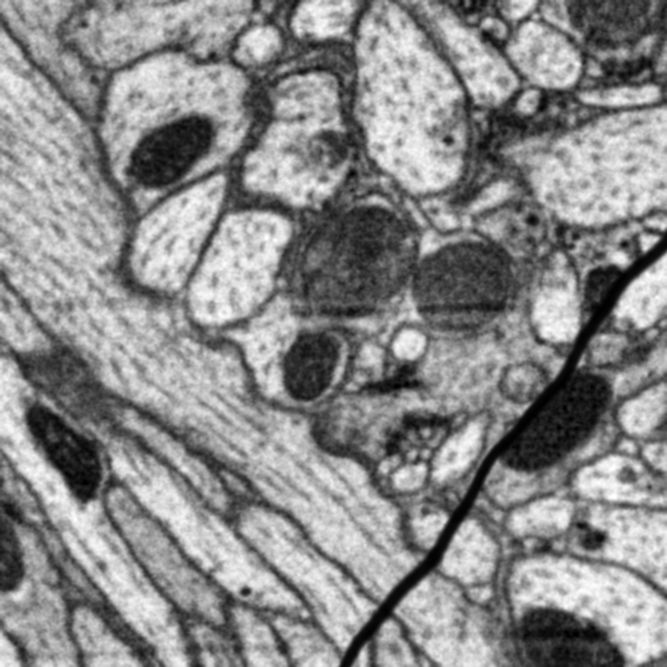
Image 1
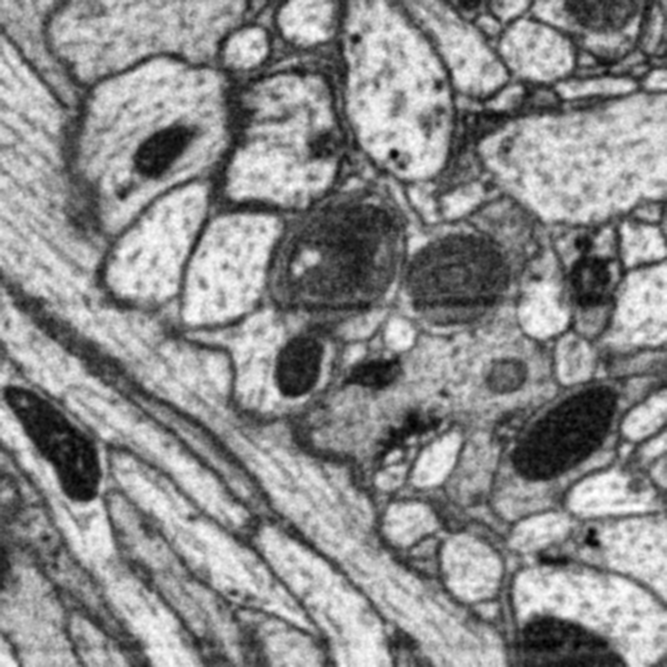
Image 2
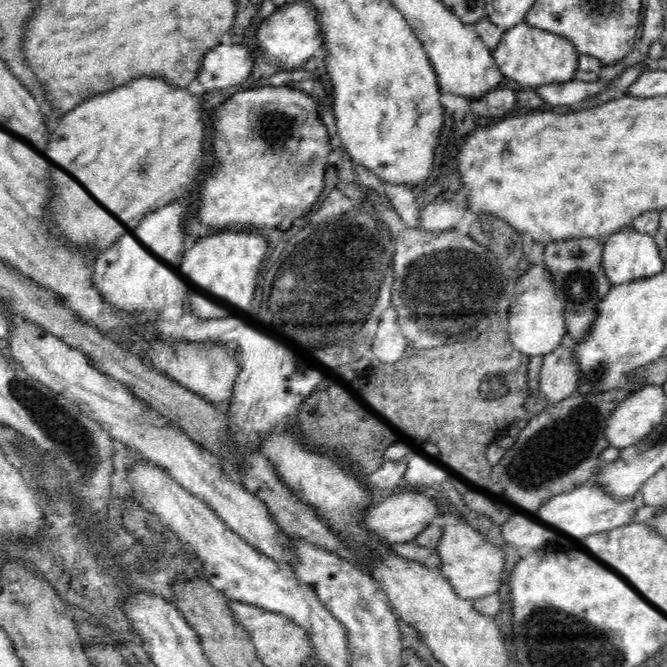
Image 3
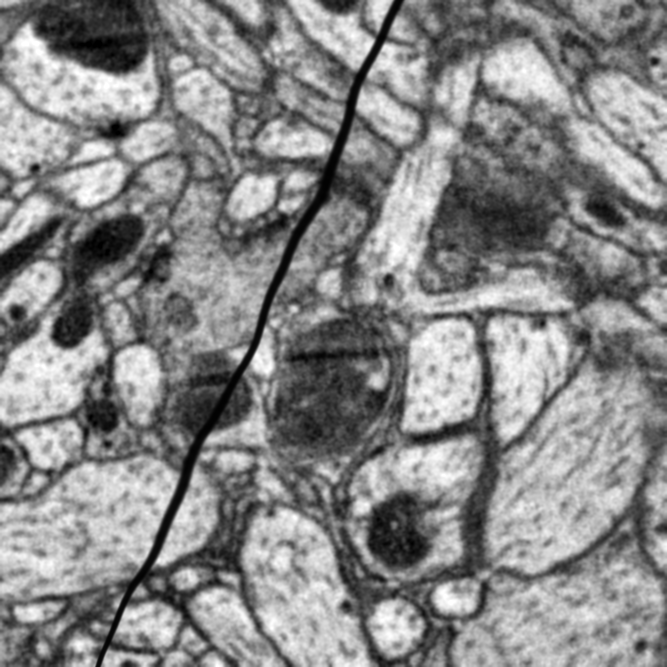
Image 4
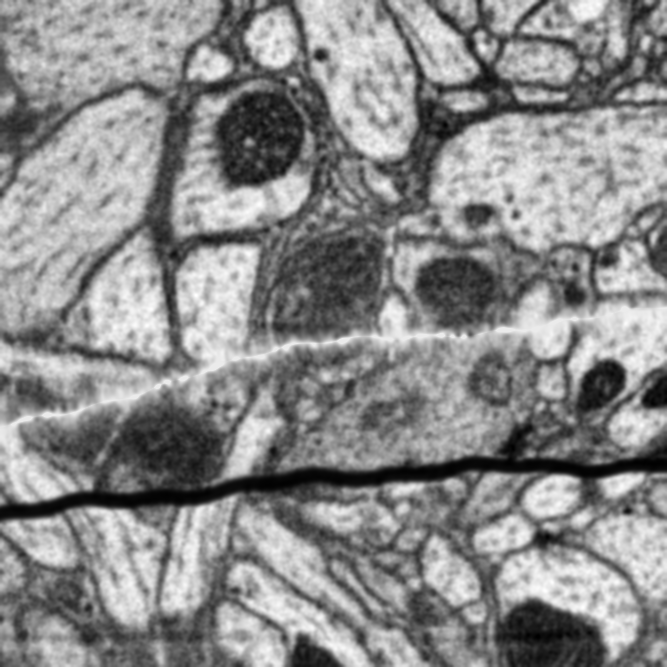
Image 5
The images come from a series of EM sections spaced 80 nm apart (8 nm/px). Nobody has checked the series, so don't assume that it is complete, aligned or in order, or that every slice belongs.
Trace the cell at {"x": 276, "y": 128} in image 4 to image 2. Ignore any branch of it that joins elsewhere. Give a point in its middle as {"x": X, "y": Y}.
{"x": 405, "y": 522}

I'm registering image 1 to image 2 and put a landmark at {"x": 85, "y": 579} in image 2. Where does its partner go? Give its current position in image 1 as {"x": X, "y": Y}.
{"x": 93, "y": 586}

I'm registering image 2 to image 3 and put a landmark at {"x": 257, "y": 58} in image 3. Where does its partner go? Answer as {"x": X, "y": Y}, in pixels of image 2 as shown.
{"x": 266, "y": 46}

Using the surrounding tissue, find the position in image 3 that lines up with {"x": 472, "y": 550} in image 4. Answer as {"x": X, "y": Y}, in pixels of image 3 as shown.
{"x": 197, "y": 117}

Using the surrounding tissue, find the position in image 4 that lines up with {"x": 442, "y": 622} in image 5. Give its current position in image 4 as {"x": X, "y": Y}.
{"x": 216, "y": 47}

